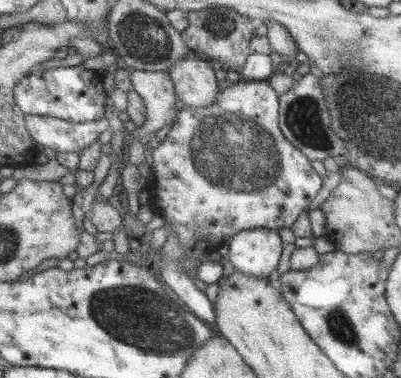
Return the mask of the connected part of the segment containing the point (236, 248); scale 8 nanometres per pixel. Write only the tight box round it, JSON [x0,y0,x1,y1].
[226,228,281,278]

